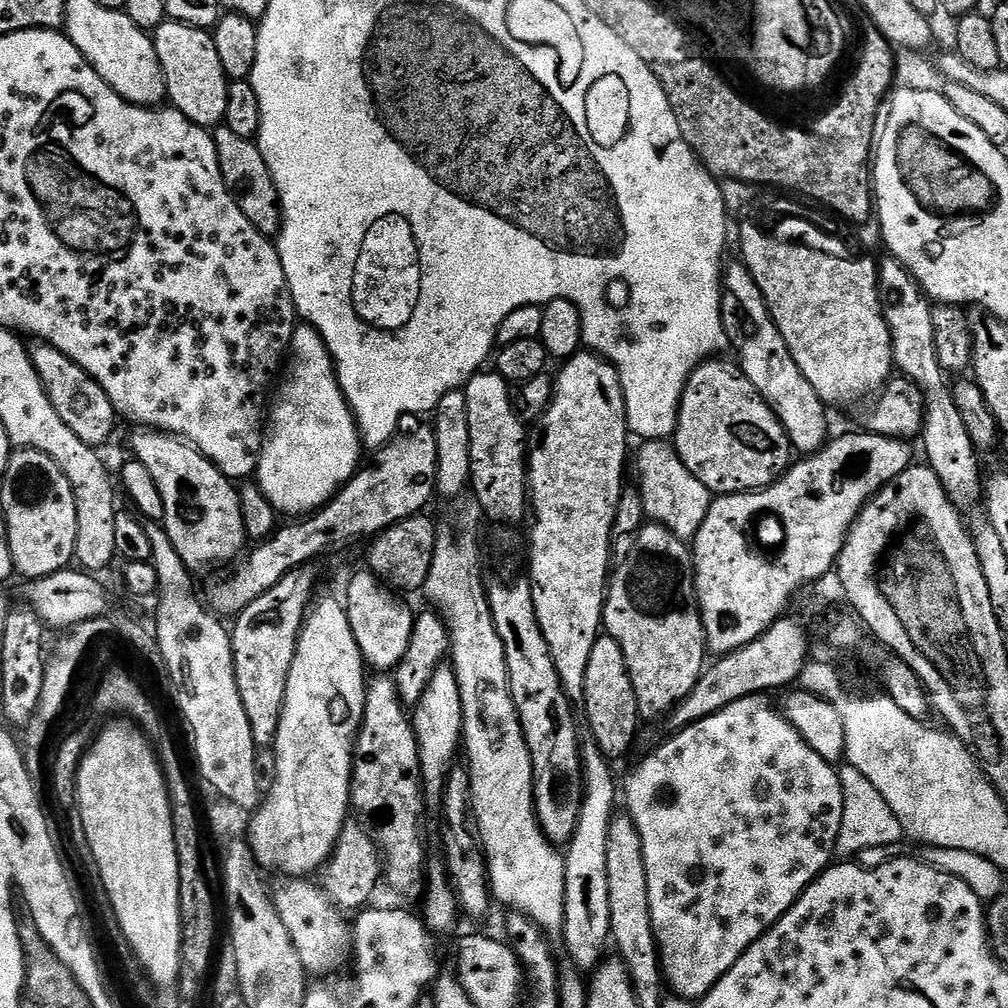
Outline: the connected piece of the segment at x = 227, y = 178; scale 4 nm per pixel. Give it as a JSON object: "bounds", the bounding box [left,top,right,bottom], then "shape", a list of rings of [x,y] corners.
{"bounds":[214,126,280,238],"shape":[[[227,126],[217,127],[214,139],[222,178],[238,202],[238,210],[242,210],[242,214],[254,222],[261,234],[269,238],[275,237],[280,230],[280,195],[272,181],[270,166],[266,166],[266,158],[262,158],[259,143],[255,139],[241,138]]]}

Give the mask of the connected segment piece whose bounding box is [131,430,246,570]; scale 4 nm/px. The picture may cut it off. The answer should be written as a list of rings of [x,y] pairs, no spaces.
[[[155,430],[133,432],[136,433],[132,436],[131,455],[142,462],[146,470],[150,470],[162,494],[162,523],[182,562],[189,569],[197,570],[203,564],[220,566],[225,562],[235,561],[245,551],[244,540],[246,541],[237,485],[222,475],[187,440]]]

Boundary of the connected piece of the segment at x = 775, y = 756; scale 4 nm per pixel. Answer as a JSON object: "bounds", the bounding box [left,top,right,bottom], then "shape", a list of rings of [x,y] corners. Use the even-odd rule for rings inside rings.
{"bounds":[622,694,843,1002],"shape":[[[761,694],[759,696],[747,696],[742,698],[738,702],[730,702],[730,706],[726,706],[722,710],[718,710],[714,714],[710,714],[706,718],[702,718],[698,722],[693,724],[687,724],[685,728],[673,731],[672,737],[669,740],[664,740],[632,773],[628,776],[628,781],[623,781],[622,784],[622,796],[628,799],[628,808],[626,808],[627,815],[632,817],[632,820],[636,824],[638,834],[642,838],[642,854],[644,855],[644,861],[646,862],[646,886],[648,887],[648,893],[650,894],[650,918],[652,919],[652,925],[654,926],[654,934],[656,935],[656,945],[660,951],[660,967],[664,970],[664,978],[669,989],[672,988],[680,996],[685,996],[688,1000],[693,1002],[699,1001],[705,994],[715,986],[715,984],[721,980],[724,975],[732,969],[734,962],[738,962],[738,958],[742,958],[742,954],[746,954],[746,950],[754,942],[758,942],[758,938],[762,938],[770,931],[777,922],[793,906],[798,902],[798,898],[805,890],[817,880],[821,874],[830,867],[833,863],[836,853],[836,843],[838,842],[839,827],[842,826],[842,814],[843,814],[843,788],[839,784],[839,774],[833,765],[828,764],[826,761],[815,753],[811,749],[810,745],[803,740],[802,734],[795,729],[791,721],[784,716],[783,711],[774,709],[768,705],[769,697]]]}

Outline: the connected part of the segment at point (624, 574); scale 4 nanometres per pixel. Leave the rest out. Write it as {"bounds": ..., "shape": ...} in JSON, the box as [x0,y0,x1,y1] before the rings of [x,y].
{"bounds":[602,522,706,721],"shape":[[[648,522],[640,529],[634,550],[619,561],[620,569],[613,571],[606,589],[602,628],[622,646],[630,682],[645,721],[667,717],[694,690],[706,667],[704,623],[700,617],[700,601],[696,598],[696,566],[691,547],[679,540],[666,525]]]}

